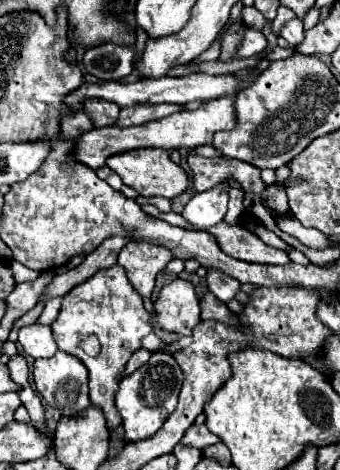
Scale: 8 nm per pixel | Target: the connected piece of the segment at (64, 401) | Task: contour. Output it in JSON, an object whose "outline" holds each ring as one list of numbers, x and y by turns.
{"outline":[[56,351,54,357,48,359,36,359,34,361,34,383,40,393,40,397,54,409,58,409,62,415,70,417,82,411,90,405,88,399,88,371,80,359,72,355,64,355,62,351]]}

